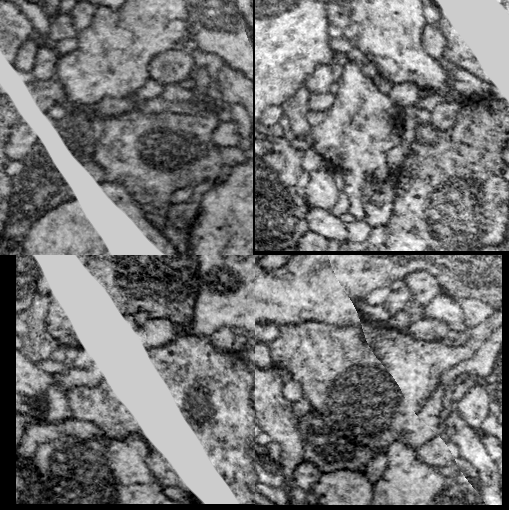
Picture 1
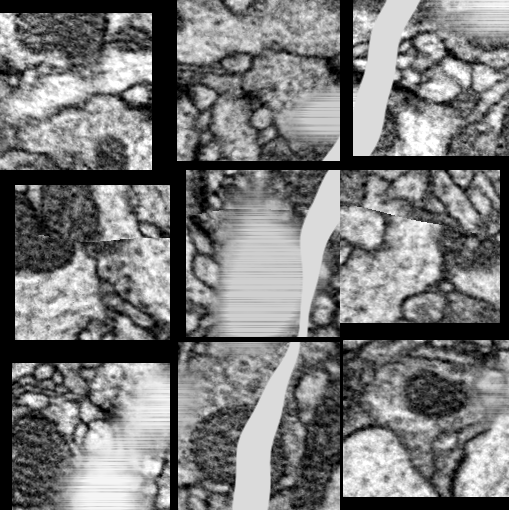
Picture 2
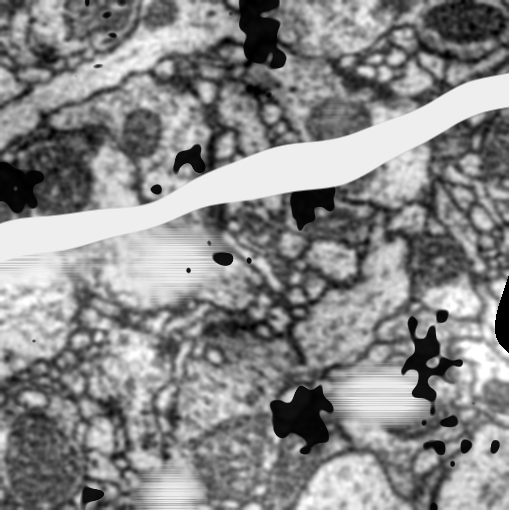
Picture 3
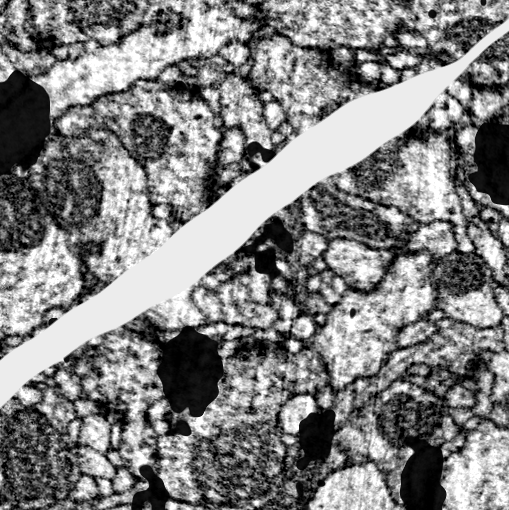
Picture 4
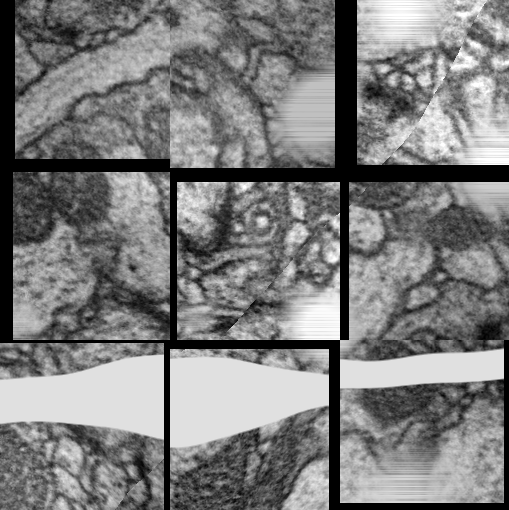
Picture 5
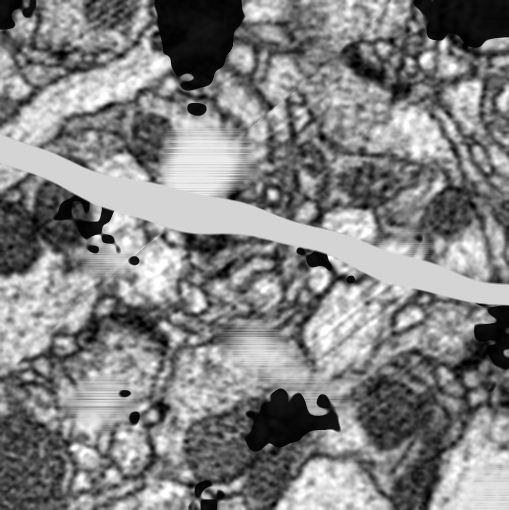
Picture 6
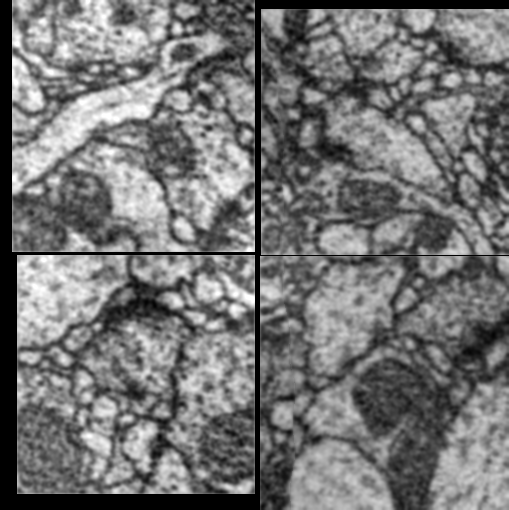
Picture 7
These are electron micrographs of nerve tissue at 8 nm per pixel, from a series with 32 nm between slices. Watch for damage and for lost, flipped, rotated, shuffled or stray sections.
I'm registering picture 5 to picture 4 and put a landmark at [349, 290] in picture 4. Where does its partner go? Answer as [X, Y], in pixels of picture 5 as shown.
[353, 250]

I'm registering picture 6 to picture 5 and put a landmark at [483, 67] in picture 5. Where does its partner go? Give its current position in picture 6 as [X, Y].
[469, 74]

